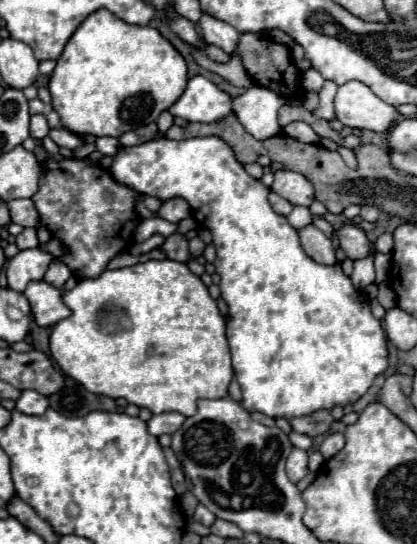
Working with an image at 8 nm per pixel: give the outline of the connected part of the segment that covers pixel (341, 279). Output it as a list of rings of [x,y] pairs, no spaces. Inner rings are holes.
[[[166,137],[136,145],[136,147],[120,147],[120,151],[114,157],[114,163],[110,167],[110,173],[116,181],[136,189],[140,195],[152,195],[158,197],[162,201],[170,199],[170,197],[182,197],[190,203],[190,207],[194,207],[194,217],[198,217],[200,223],[204,223],[214,239],[214,247],[216,247],[216,273],[220,275],[220,291],[222,291],[222,299],[228,303],[228,345],[230,345],[230,353],[232,353],[232,365],[234,365],[234,373],[236,373],[236,381],[242,387],[242,405],[246,411],[258,411],[264,413],[268,417],[284,417],[284,419],[294,419],[294,417],[304,417],[304,415],[312,415],[320,409],[334,409],[336,405],[346,407],[350,403],[356,403],[372,385],[372,381],[382,375],[388,367],[388,339],[386,333],[382,329],[382,323],[370,313],[368,301],[364,301],[362,293],[352,285],[350,277],[344,275],[340,263],[336,265],[318,265],[316,261],[312,261],[302,245],[300,245],[300,237],[298,231],[288,223],[288,219],[284,215],[276,215],[268,203],[268,193],[270,189],[262,185],[262,181],[250,177],[244,167],[236,161],[232,149],[218,137],[196,137],[196,139],[184,139],[184,141],[172,141]]]

